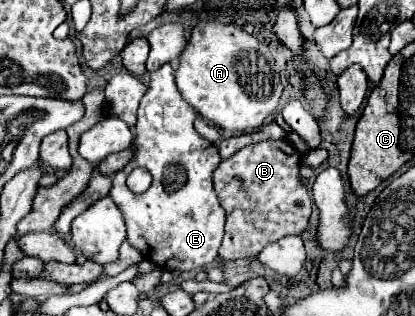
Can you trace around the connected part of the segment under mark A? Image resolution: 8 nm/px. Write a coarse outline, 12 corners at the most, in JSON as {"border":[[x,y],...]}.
{"border":[[234,25],[194,27],[176,69],[212,125],[252,133],[284,85],[270,49]]}

